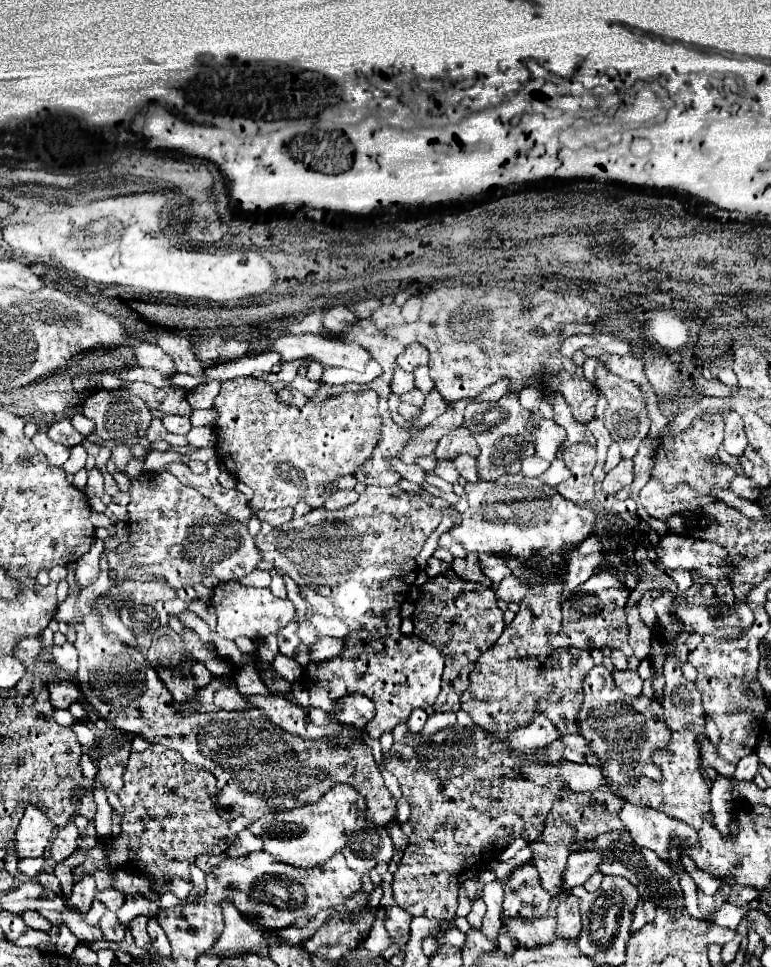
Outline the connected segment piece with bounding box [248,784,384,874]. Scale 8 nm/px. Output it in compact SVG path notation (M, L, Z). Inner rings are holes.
M336 784L318 802L292 810L274 810L268 816L254 820L248 828L252 834L262 838L264 852L272 854L284 864L314 868L326 864L336 852L342 852L350 868L354 868L358 874L368 874L380 862L380 834L384 834L384 830L360 816L350 814L350 804L360 802L360 798L362 796L352 786ZM294 830L302 830L302 834L294 834Z

